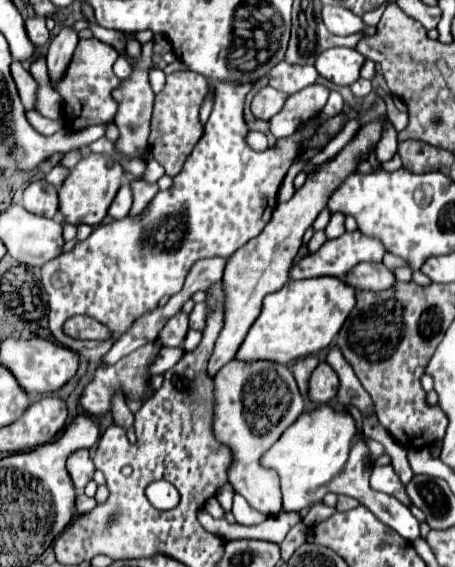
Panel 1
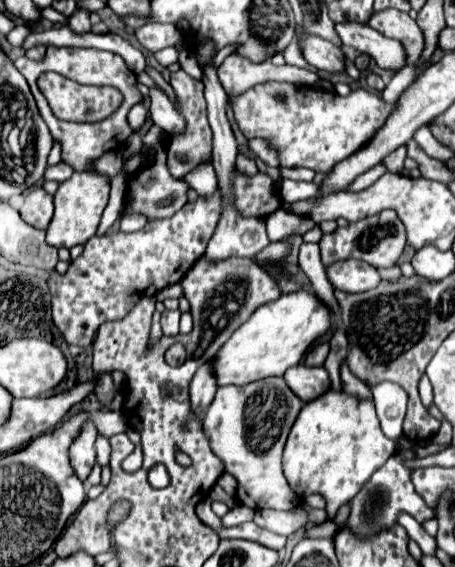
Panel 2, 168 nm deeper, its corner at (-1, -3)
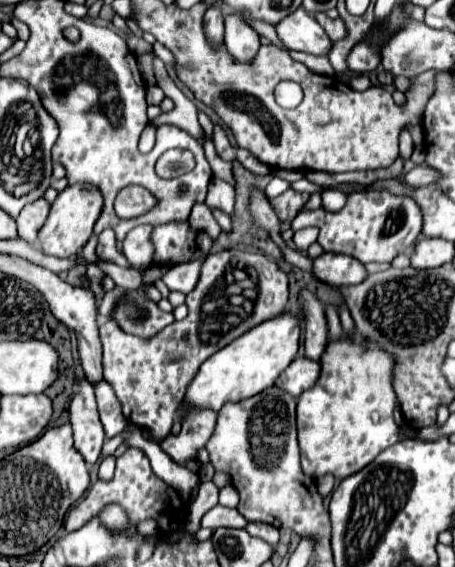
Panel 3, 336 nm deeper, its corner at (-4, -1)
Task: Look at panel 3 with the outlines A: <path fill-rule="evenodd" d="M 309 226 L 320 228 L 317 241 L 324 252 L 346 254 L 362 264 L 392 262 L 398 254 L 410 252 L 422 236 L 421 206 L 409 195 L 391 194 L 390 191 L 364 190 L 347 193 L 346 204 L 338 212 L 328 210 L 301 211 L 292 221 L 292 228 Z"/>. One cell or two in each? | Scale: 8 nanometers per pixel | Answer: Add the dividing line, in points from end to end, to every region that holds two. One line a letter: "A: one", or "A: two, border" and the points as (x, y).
A: one

